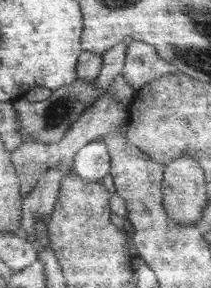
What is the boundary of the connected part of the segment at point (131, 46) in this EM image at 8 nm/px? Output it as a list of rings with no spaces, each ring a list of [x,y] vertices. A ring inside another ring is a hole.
[[[138,40],[128,44],[122,77],[137,90],[161,75],[178,72],[174,64],[158,56],[154,46]]]

